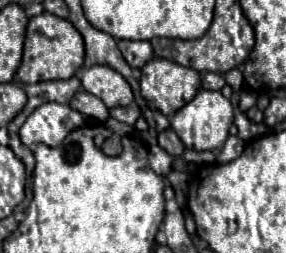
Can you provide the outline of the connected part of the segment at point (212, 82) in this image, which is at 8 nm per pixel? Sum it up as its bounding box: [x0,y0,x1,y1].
[201,72,225,90]

